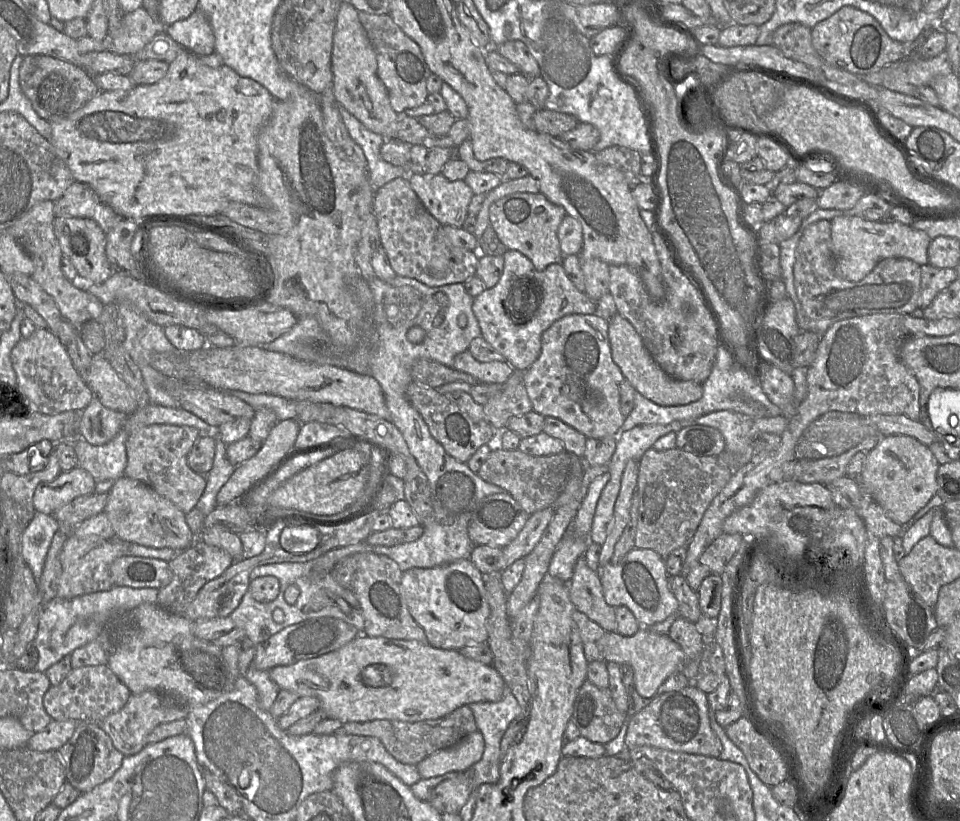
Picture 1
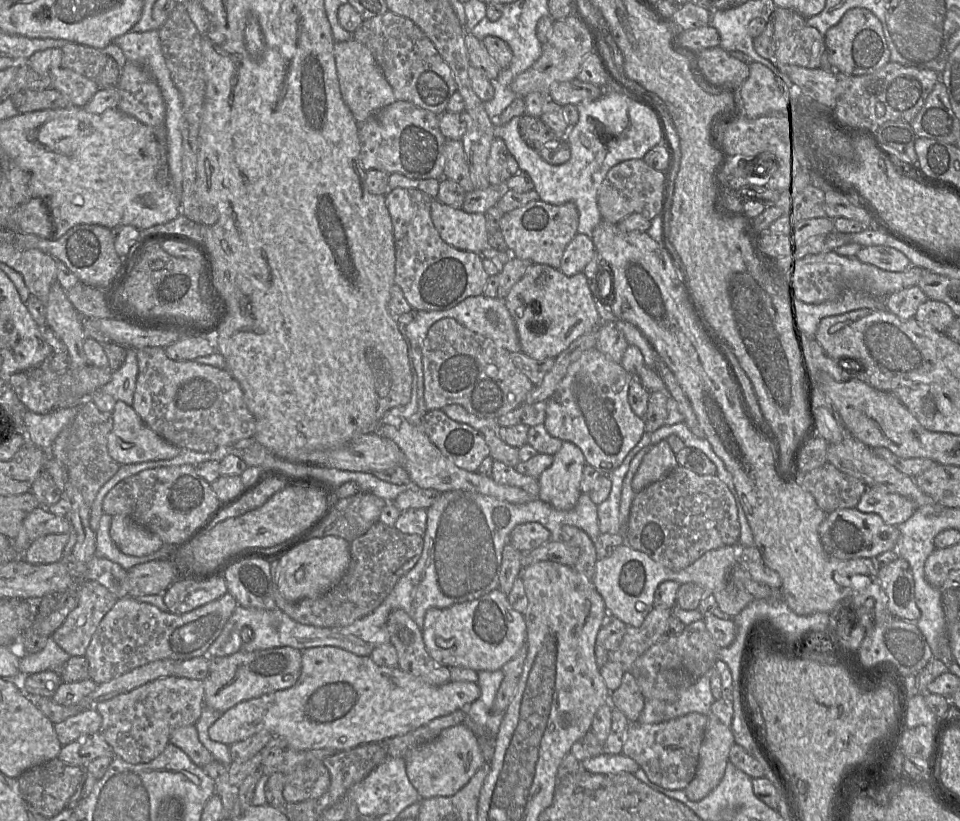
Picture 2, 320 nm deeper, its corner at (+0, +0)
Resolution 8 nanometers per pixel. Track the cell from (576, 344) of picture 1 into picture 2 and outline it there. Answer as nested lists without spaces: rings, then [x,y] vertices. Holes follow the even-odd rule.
[[[595,347],[586,350],[567,369],[555,391],[546,400],[546,415],[543,423],[547,432],[562,441],[575,444],[583,453],[585,462],[602,474],[611,474],[619,467],[630,450],[645,433],[644,419],[637,416],[628,402],[629,385],[633,379],[620,363],[616,363]]]

